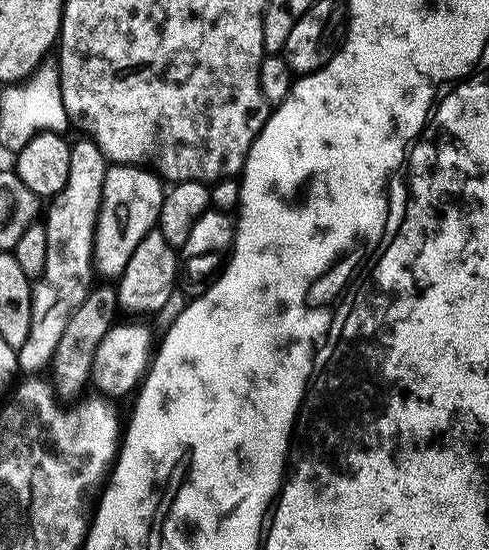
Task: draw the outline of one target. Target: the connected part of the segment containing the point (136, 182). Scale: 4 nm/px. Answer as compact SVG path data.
M139 164L108 165L95 221L93 270L96 275L104 274L107 277L104 279L115 280L125 272L125 264L129 264L129 256L133 256L137 244L145 240L150 230L156 229L164 193L164 183L150 169Z

